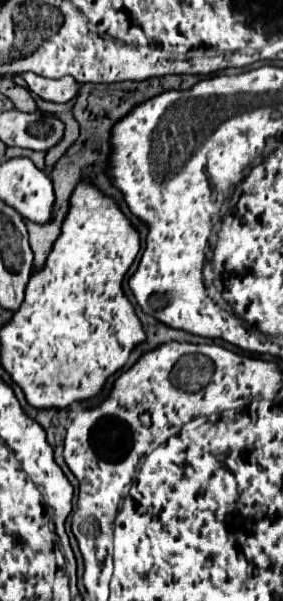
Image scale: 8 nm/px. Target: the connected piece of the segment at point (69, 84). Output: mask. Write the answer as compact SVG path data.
M26 72L26 74L22 74L22 78L26 80L30 92L44 100L50 100L50 102L66 103L78 93L78 84L70 76L50 80L50 78L42 78L38 74Z

